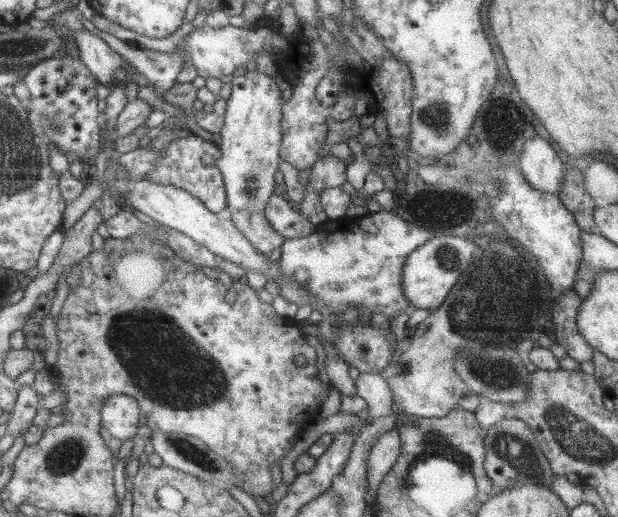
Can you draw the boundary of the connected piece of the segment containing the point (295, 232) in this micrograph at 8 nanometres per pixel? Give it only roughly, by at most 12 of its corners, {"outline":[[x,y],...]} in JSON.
{"outline":[[275,194],[265,218],[286,240],[316,230],[288,201]]}

